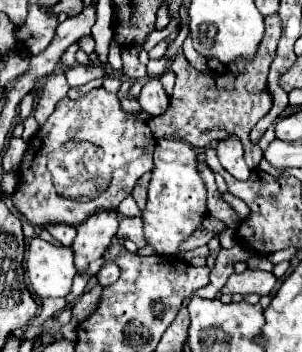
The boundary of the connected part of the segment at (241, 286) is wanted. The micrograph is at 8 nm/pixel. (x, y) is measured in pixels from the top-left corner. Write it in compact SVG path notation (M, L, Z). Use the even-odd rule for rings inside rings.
M246 269L244 273L232 273L224 285L224 293L258 293L258 295L270 295L270 291L276 285L276 277L268 271L258 269Z

